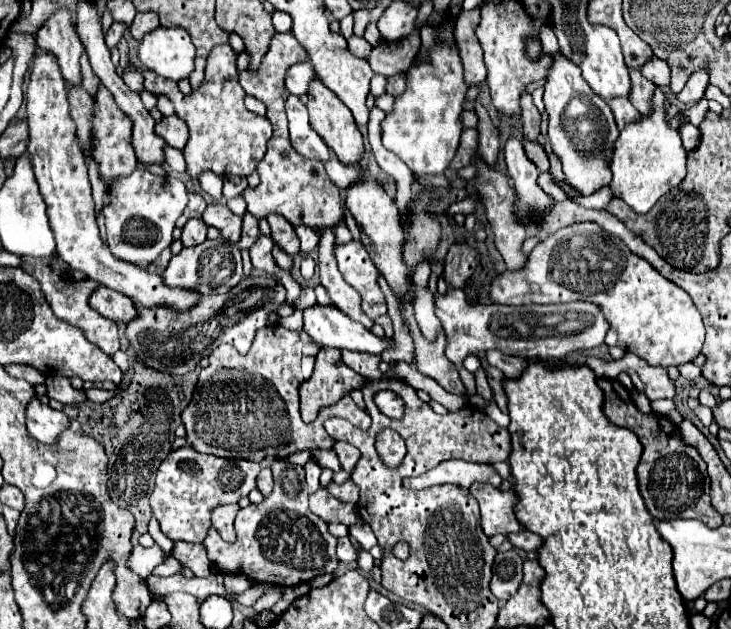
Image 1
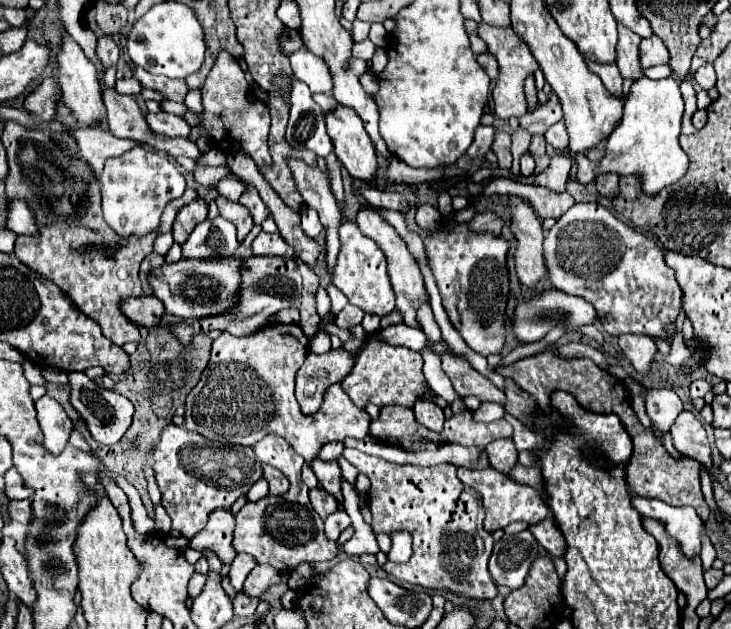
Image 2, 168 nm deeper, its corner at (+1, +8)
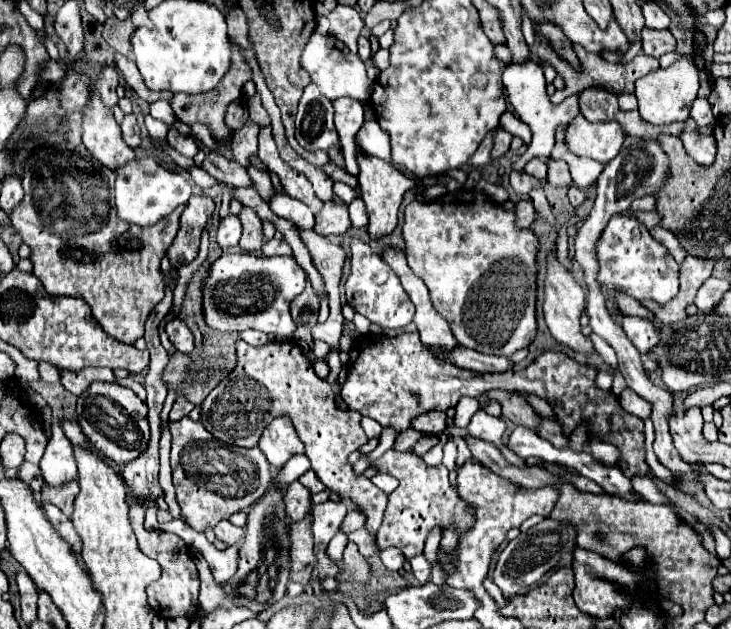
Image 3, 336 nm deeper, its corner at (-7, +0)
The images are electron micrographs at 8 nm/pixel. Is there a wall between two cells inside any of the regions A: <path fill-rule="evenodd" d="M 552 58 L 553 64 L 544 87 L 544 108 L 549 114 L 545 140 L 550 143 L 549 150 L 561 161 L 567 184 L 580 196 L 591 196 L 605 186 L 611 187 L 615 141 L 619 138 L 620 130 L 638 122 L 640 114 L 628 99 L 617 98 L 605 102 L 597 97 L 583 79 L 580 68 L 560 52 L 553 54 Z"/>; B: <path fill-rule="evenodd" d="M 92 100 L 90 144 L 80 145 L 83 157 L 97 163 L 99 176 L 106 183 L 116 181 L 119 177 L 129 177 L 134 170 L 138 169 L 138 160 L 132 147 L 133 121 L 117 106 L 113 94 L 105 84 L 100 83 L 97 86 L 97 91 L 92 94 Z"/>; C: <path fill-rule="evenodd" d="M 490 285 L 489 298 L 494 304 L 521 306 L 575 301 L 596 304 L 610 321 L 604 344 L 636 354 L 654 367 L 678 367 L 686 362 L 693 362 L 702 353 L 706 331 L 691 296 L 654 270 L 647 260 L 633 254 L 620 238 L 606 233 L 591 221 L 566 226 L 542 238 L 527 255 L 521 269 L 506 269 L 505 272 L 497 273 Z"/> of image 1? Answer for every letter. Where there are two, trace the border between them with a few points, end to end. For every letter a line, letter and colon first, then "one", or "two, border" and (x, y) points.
A: two, border (608, 102), (614, 117), (619, 131)
B: one
C: one

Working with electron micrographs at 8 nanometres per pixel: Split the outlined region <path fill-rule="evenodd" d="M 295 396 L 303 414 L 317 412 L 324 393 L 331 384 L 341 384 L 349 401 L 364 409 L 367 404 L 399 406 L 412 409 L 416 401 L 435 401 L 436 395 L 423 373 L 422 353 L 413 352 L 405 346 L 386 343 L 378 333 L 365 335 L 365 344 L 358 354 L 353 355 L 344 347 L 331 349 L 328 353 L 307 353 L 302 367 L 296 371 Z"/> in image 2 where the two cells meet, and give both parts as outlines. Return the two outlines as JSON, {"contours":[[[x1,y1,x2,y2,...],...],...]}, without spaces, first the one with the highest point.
{"contours":[[[378,333,365,335,365,344,358,354,353,355,352,370,339,383,349,401,364,409,367,404,399,406,412,409,416,401,435,401,436,395,423,373,422,353,413,352,405,346,386,343]],[[344,347,328,353,307,353,295,378,295,396,303,414,317,412,331,384,340,383,352,370,353,354]]]}

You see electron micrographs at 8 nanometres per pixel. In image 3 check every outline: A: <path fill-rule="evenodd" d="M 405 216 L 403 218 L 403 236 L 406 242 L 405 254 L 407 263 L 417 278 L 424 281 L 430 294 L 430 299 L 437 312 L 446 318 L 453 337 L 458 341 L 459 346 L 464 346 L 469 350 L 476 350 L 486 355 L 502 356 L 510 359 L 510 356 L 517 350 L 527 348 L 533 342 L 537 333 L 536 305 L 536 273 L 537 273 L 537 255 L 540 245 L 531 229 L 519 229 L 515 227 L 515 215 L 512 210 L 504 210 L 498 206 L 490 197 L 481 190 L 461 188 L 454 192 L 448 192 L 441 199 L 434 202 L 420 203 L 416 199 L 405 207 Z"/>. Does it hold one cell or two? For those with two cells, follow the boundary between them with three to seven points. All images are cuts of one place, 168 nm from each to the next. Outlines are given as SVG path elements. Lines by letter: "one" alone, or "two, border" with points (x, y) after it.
A: one

